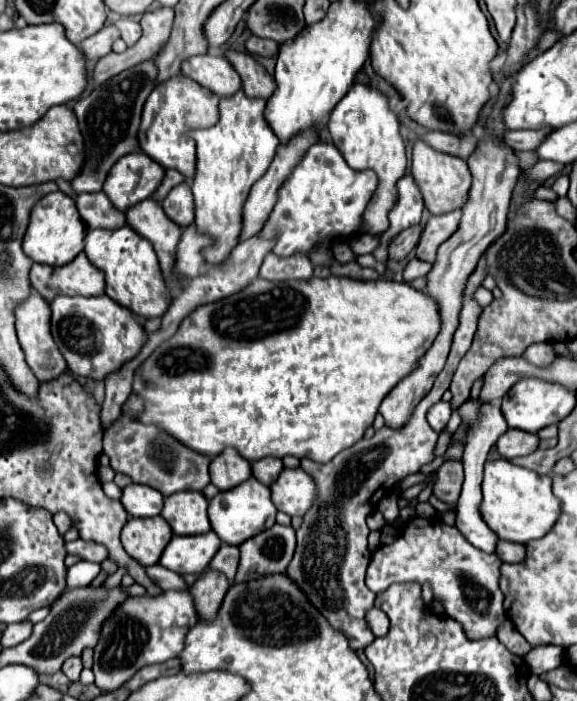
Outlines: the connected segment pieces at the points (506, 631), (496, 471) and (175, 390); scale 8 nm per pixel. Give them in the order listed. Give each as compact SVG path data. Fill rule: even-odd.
M506 621L504 625L502 625L502 629L498 631L498 641L510 651L510 653L514 653L514 655L518 655L518 657L524 657L526 653L528 653L528 649L532 649L530 645L528 645L528 641L524 639L524 637L520 637L520 633L516 633L514 629L512 629L512 623L510 621Z
M494 459L484 465L480 515L496 537L524 545L532 539L544 537L552 529L560 517L560 505L552 493L552 479L548 475L532 473L506 459Z
M330 275L328 279L310 277L308 281L264 281L258 277L248 287L244 287L240 293L234 293L230 297L224 297L216 303L200 305L186 317L174 337L164 341L142 365L140 375L144 379L144 389L140 395L146 401L146 409L140 415L140 421L144 423L156 423L160 429L166 429L170 435L174 435L178 441L188 445L190 449L204 453L208 457L216 457L226 447L234 447L240 451L240 455L248 461L258 461L262 457L286 457L292 455L296 459L308 457L316 463L328 463L334 459L340 451L350 447L352 443L360 441L364 431L374 423L378 405L382 399L390 393L394 385L398 385L408 373L412 373L428 347L432 347L436 335L440 331L440 311L438 303L424 291L416 291L408 283L388 281L388 279L376 279L376 281L358 281L350 277L336 277Z

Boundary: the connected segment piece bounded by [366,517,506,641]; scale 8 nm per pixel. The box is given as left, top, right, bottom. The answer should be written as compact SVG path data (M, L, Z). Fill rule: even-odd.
M410 519L402 533L394 539L392 545L382 545L370 561L368 573L366 573L366 585L374 593L380 593L388 589L392 583L404 583L404 581L416 581L416 583L430 583L434 589L434 597L440 599L446 607L446 615L458 621L470 641L494 637L496 629L506 621L506 613L502 607L504 595L498 587L498 575L500 575L502 561L496 559L496 553L488 555L480 549L476 549L454 525L446 525L440 519Z

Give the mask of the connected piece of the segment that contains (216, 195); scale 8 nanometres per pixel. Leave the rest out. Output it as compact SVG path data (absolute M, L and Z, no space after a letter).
M238 91L232 99L220 101L220 121L210 129L192 133L198 149L196 175L192 179L192 193L196 205L196 231L208 235L214 243L204 249L204 259L210 265L220 265L236 247L242 231L242 207L248 199L250 187L266 173L276 155L278 139L264 119L264 99L250 99Z

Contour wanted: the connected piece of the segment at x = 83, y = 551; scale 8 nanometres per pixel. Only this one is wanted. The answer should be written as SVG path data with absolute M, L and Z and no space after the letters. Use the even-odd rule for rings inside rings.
M76 539L76 541L68 543L66 549L68 549L68 553L80 555L86 561L94 561L94 563L102 563L102 561L108 559L108 549L104 545L100 545L100 543L94 543L94 541Z

